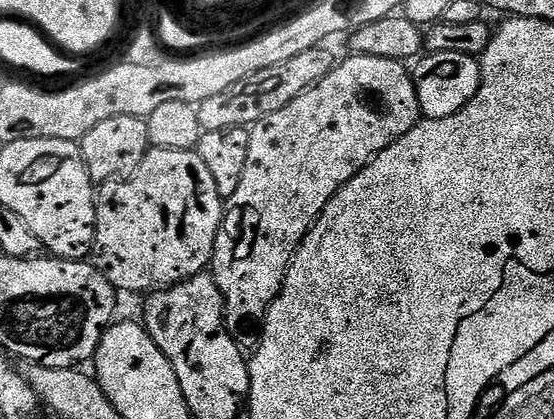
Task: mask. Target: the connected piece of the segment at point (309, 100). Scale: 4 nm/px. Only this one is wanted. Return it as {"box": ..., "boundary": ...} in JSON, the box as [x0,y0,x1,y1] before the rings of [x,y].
{"box":[210,54,421,348],"boundary":[[[352,54],[348,56],[345,62],[337,61],[333,65],[332,71],[326,77],[318,84],[314,84],[308,90],[301,92],[293,102],[286,104],[286,108],[281,108],[278,112],[266,115],[265,118],[258,120],[255,126],[248,130],[250,149],[246,151],[246,169],[242,172],[242,180],[238,184],[238,189],[234,192],[234,196],[230,196],[226,200],[224,220],[220,224],[220,231],[216,237],[216,247],[212,253],[212,261],[210,263],[210,273],[215,278],[218,288],[224,297],[224,323],[228,329],[228,335],[239,346],[242,348],[252,348],[260,341],[263,320],[268,315],[270,304],[274,304],[274,300],[280,294],[280,289],[284,286],[284,277],[288,271],[288,265],[292,263],[292,258],[296,255],[296,249],[300,247],[302,240],[308,235],[309,228],[315,224],[318,216],[322,216],[326,204],[330,204],[330,200],[334,195],[369,160],[374,156],[378,156],[378,152],[390,148],[390,144],[394,144],[394,140],[406,136],[406,132],[410,132],[410,128],[414,128],[416,123],[421,121],[421,118],[420,105],[418,104],[416,89],[412,83],[412,75],[405,63],[395,62],[394,60],[382,60],[378,56],[358,56],[357,54]]]}

